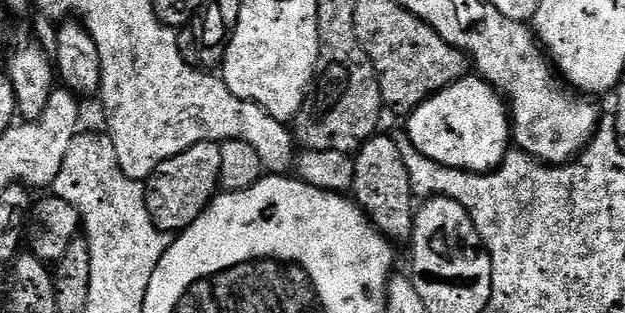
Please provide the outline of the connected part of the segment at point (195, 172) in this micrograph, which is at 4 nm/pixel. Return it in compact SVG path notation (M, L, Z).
M209 140L200 142L156 166L150 179L145 181L146 209L150 221L167 234L187 231L211 207L220 185L221 143Z

